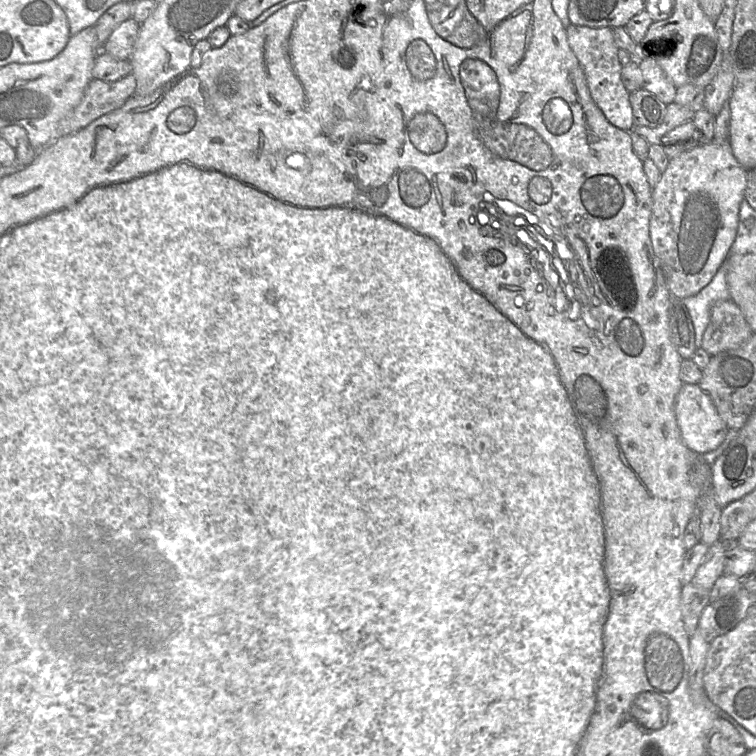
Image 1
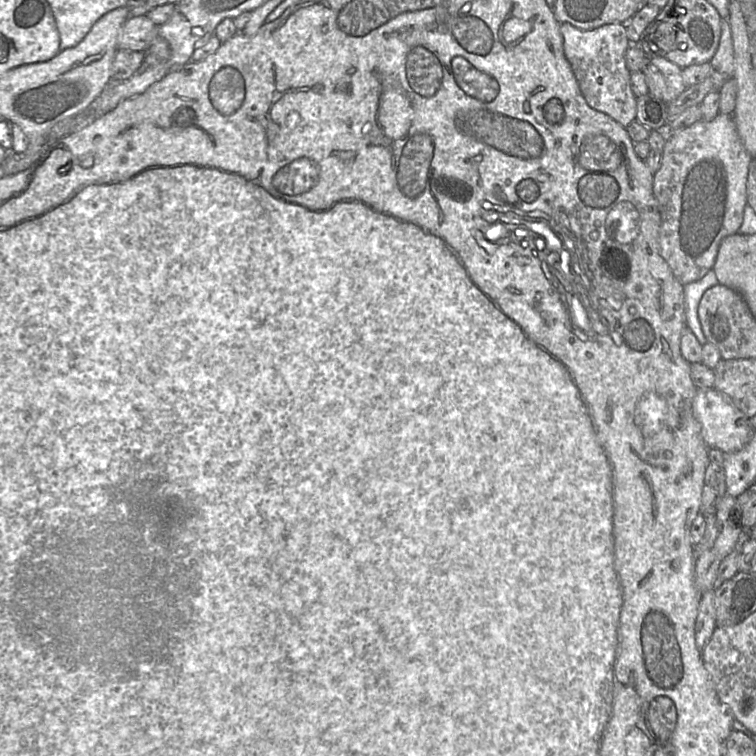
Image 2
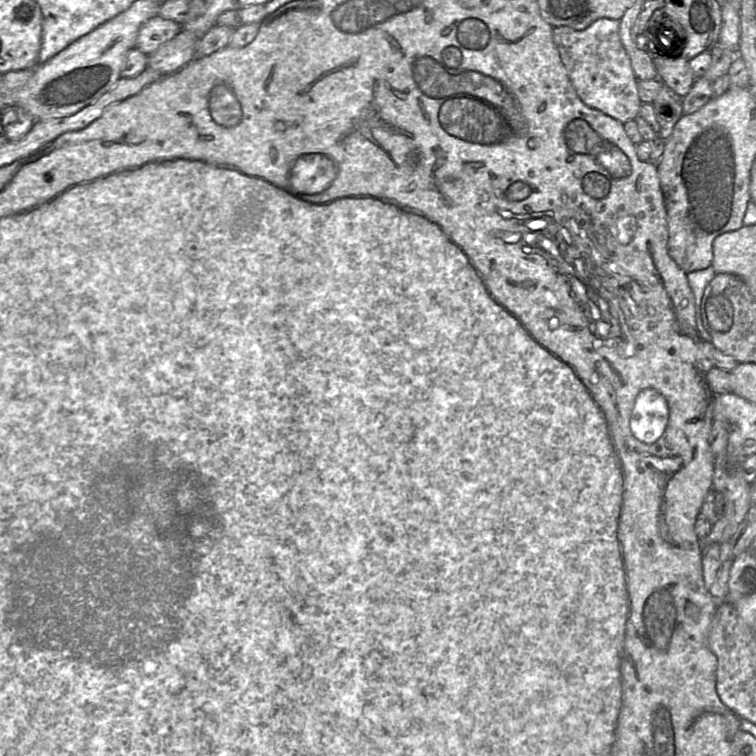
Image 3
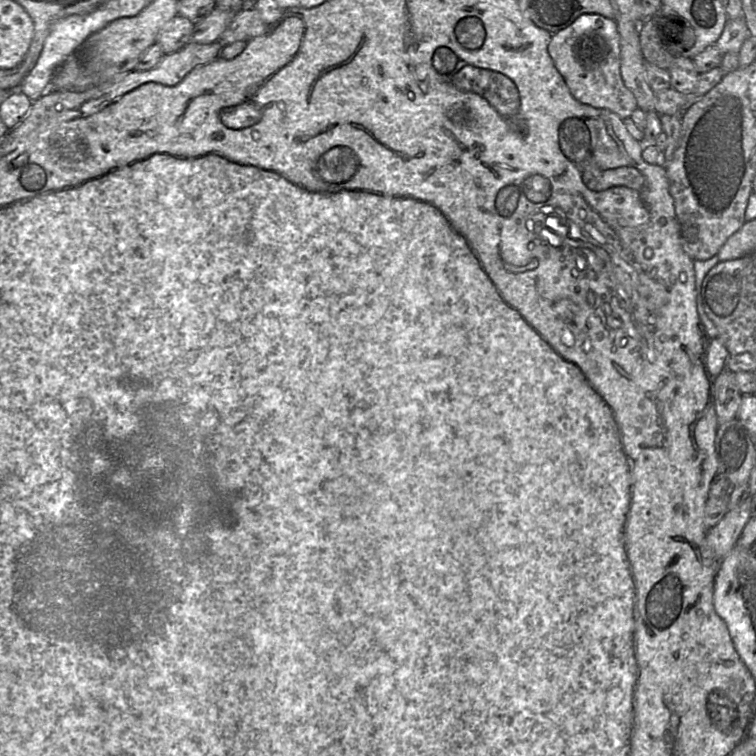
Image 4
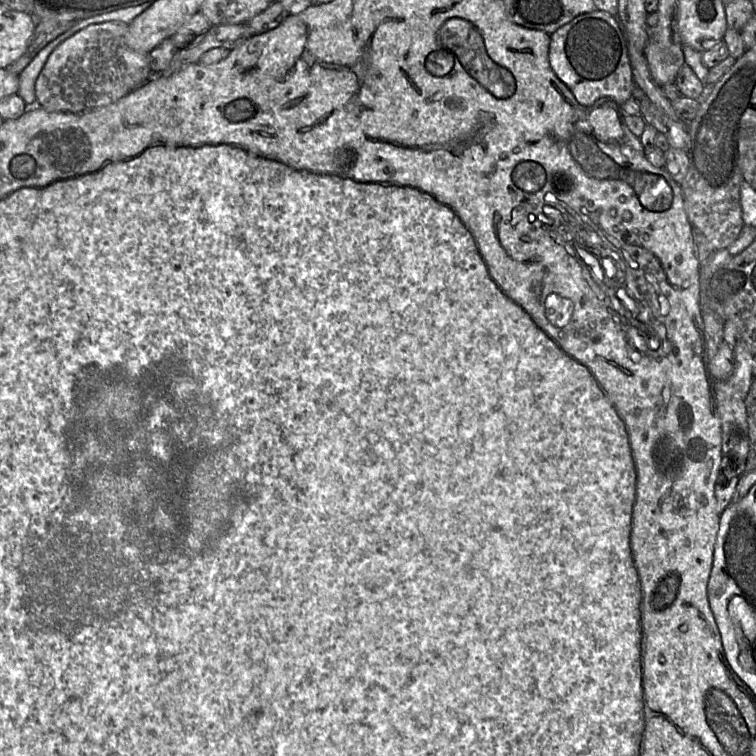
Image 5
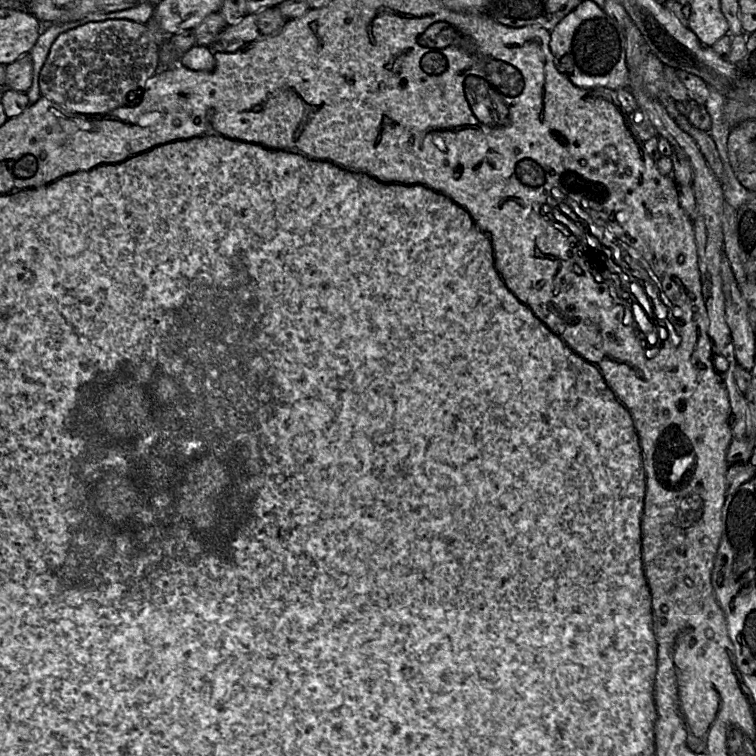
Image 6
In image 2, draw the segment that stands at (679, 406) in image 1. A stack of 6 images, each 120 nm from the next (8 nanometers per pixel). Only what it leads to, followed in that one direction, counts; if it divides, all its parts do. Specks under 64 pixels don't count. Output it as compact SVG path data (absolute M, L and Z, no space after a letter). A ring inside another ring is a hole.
M714 388L698 389L693 399L692 410L701 425L702 436L708 448L716 448L724 453L739 451L750 441L755 431L749 419L731 400Z

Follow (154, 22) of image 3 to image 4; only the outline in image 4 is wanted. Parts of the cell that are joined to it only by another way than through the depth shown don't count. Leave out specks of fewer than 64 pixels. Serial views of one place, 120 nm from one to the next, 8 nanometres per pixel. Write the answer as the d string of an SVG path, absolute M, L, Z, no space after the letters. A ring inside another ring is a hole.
M176 15L159 30L156 42L164 55L174 53L187 45L194 32L194 23L189 19Z

